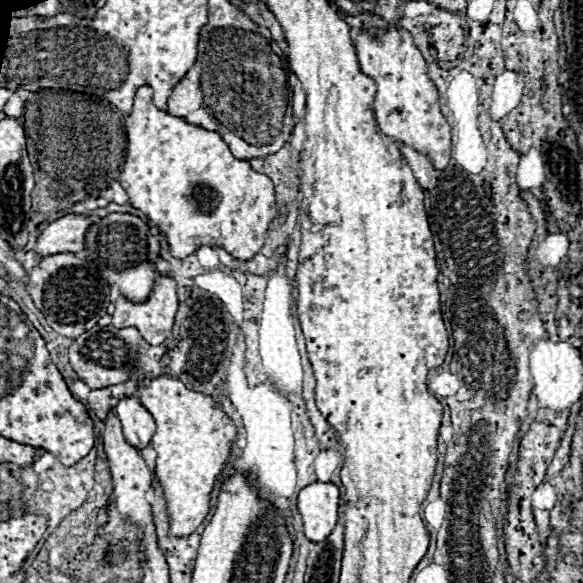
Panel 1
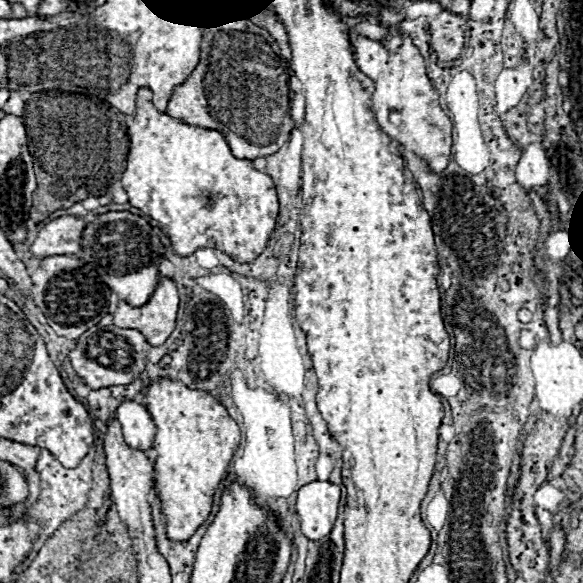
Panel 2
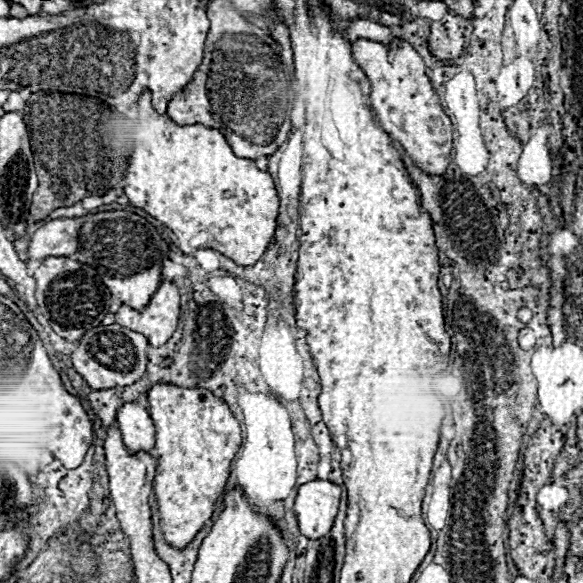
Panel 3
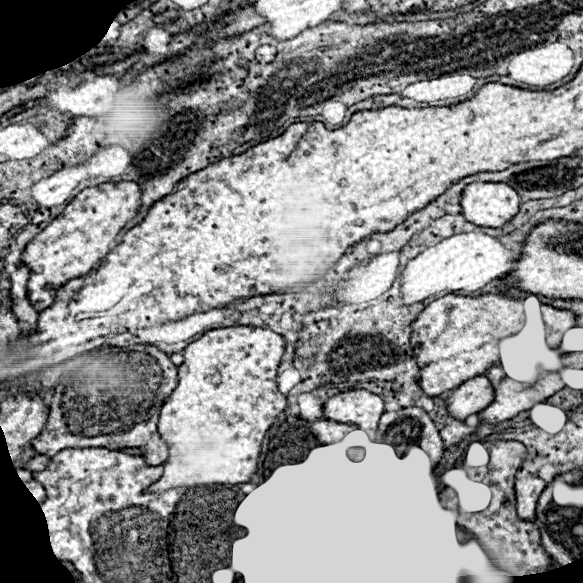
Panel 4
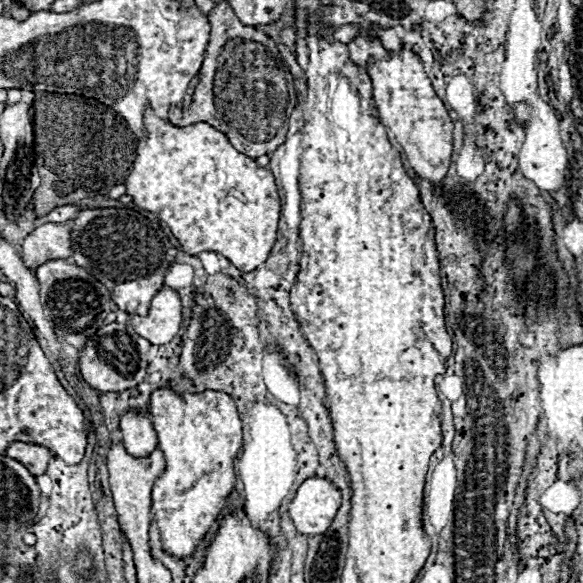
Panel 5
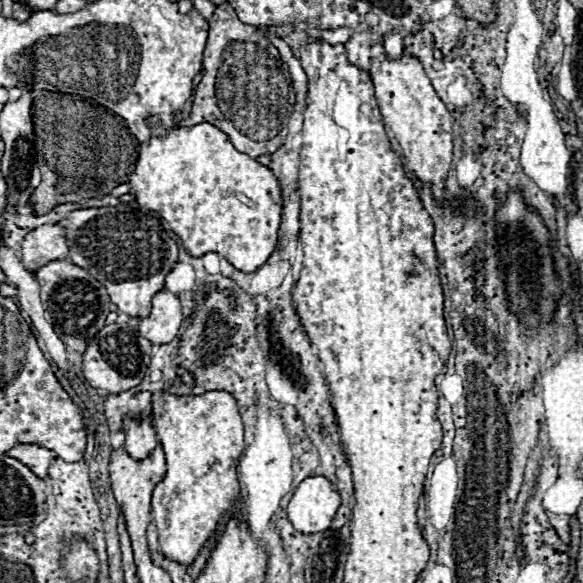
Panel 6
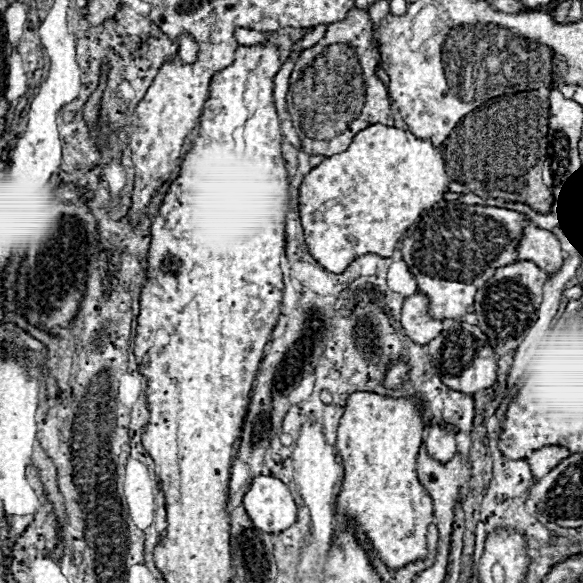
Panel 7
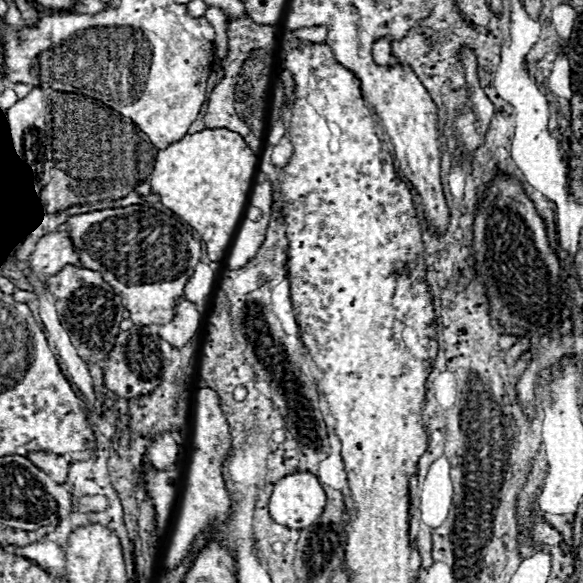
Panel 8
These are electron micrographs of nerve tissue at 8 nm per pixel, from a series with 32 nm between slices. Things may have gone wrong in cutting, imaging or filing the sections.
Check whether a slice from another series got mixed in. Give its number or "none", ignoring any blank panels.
none

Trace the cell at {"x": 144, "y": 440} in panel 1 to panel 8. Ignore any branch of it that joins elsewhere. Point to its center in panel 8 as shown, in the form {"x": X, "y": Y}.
{"x": 162, "y": 452}

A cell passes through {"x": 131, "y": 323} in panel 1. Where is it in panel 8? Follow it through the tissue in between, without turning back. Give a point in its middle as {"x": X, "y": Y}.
{"x": 177, "y": 332}

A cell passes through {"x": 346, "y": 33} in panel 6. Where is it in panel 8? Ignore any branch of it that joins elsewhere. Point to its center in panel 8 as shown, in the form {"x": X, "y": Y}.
{"x": 315, "y": 34}

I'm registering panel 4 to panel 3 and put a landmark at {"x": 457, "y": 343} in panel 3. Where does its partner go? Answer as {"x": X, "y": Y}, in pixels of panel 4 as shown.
{"x": 291, "y": 118}

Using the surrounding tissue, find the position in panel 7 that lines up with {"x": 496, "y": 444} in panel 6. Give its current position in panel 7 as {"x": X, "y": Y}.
{"x": 86, "y": 444}

